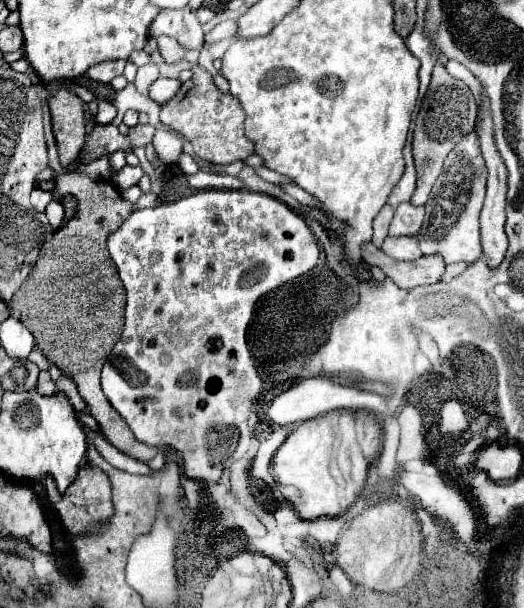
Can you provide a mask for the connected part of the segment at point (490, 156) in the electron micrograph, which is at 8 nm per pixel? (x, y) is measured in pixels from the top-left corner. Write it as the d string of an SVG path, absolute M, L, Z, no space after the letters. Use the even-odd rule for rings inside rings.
M484 98L484 106L480 112L480 148L482 148L482 156L486 160L486 168L488 168L488 190L486 190L486 202L480 214L480 226L482 226L482 244L484 244L484 256L488 258L488 266L490 268L498 268L500 262L504 260L506 248L508 248L508 238L504 232L504 206L506 206L506 180L508 180L508 170L494 146L494 138L492 138L492 116L490 116L490 108L488 108L488 98Z

